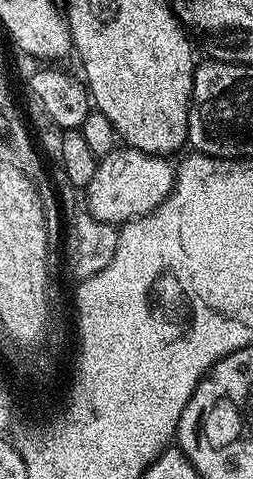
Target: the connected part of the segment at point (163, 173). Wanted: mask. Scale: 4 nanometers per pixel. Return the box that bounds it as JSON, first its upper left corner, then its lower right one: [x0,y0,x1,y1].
[85,146,175,226]

